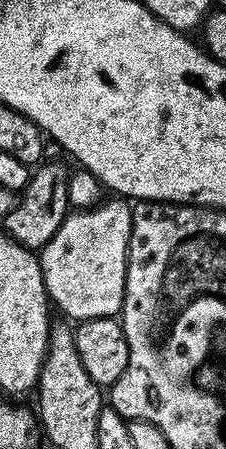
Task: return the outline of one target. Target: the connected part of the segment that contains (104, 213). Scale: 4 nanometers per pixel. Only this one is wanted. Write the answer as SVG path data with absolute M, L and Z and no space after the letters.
M123 198L104 199L94 208L71 210L61 222L47 245L38 253L43 281L50 303L55 304L74 322L96 320L106 316L115 318L122 313L125 278L127 277L127 251L131 245L131 204Z

